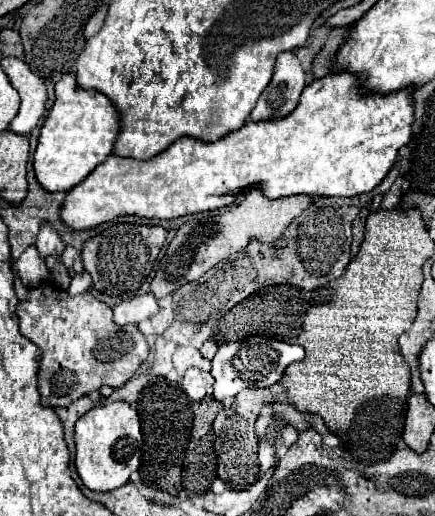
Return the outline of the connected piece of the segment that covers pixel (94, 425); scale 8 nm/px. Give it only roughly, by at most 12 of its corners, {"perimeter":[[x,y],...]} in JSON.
{"perimeter":[[128,402],[76,422],[76,468],[96,492],[138,470],[142,430]]}

